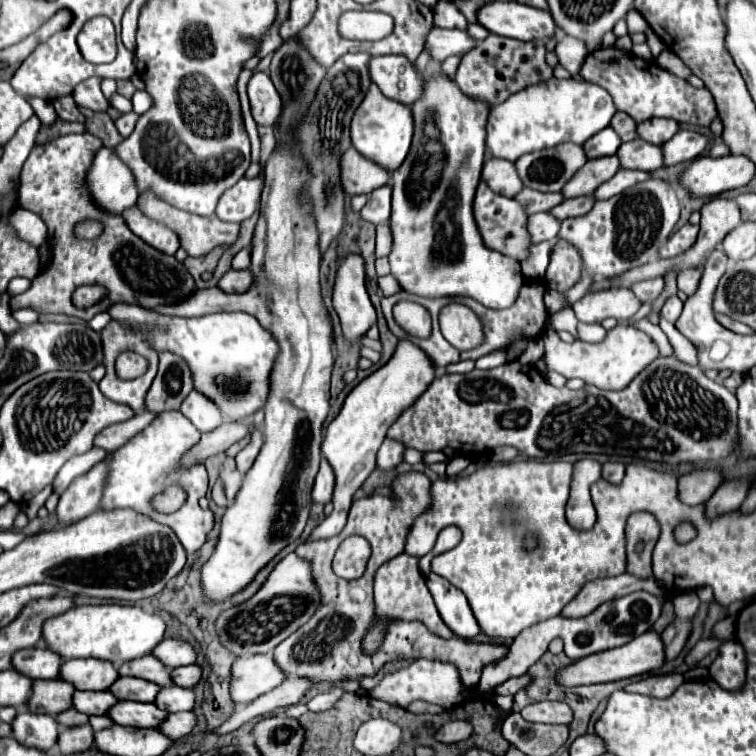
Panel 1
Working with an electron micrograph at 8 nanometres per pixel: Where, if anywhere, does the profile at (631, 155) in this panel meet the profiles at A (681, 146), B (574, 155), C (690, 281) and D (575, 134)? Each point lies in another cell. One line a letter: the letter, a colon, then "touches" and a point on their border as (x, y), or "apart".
A: touches (661, 154)
B: apart
C: apart
D: apart

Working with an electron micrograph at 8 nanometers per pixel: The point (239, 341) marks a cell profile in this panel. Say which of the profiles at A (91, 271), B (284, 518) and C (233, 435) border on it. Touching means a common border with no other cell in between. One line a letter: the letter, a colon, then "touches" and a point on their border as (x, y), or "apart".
A: touches (127, 302)
B: touches (235, 311)
C: touches (237, 421)

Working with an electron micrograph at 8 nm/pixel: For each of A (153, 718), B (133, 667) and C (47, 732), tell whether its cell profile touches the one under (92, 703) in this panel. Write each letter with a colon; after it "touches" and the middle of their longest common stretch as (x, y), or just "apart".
A: touches (111, 707)
B: apart
C: apart

